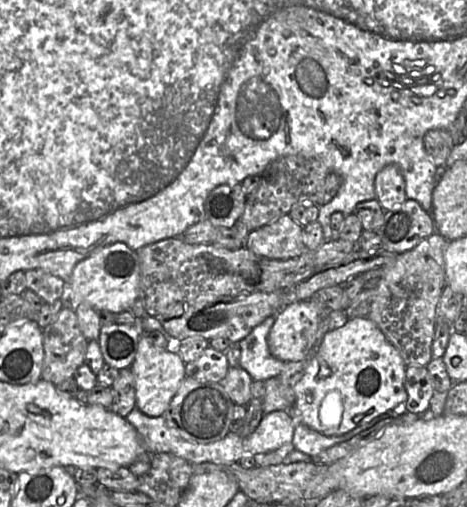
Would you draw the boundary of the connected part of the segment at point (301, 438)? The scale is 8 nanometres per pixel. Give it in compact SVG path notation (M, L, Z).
M389 413L380 415L370 421L369 423L359 425L350 432L340 435L340 436L325 436L302 422L299 422L294 427L294 434L292 439L292 444L295 450L303 452L310 455L311 457L317 456L323 450L332 447L341 442L345 442L351 439L353 436L365 431L376 423L382 421L385 418L390 417Z

